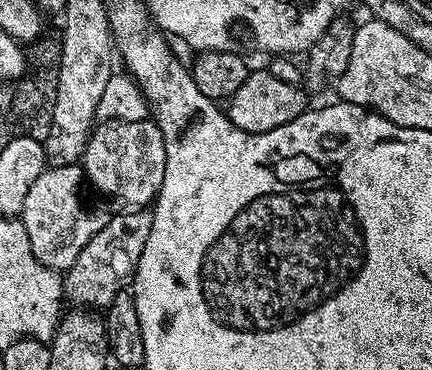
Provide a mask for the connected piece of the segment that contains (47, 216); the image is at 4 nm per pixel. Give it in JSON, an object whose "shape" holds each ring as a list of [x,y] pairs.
{"shape":[[[77,163],[44,168],[25,197],[19,220],[29,235],[30,247],[42,265],[56,271],[68,270],[79,257],[91,236],[104,228],[104,222],[91,221],[83,213],[72,213],[79,203],[77,197],[85,174]]]}

